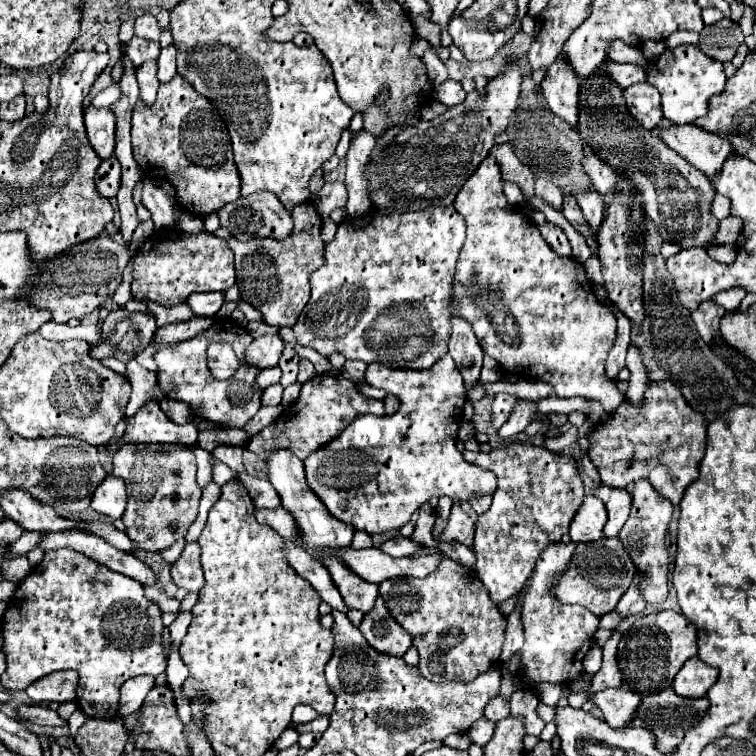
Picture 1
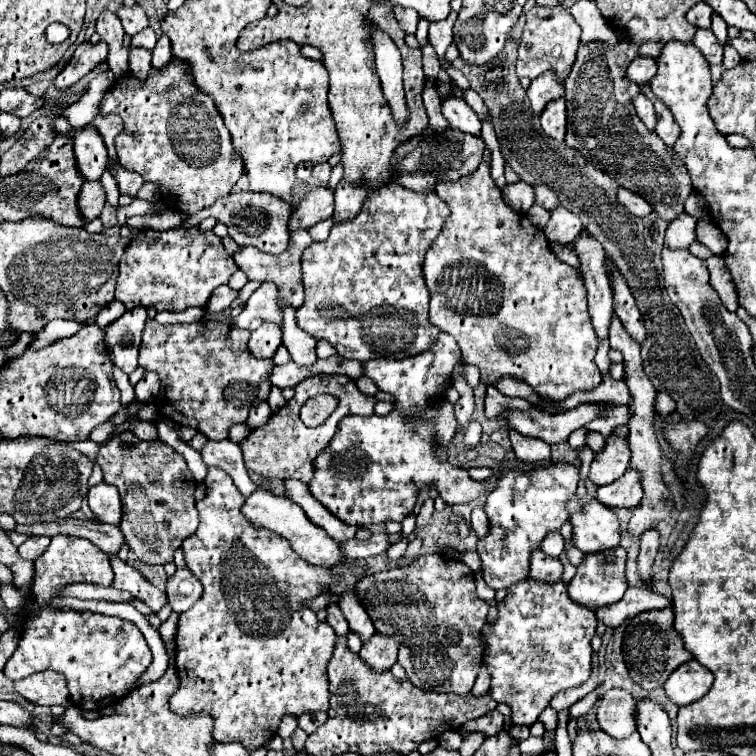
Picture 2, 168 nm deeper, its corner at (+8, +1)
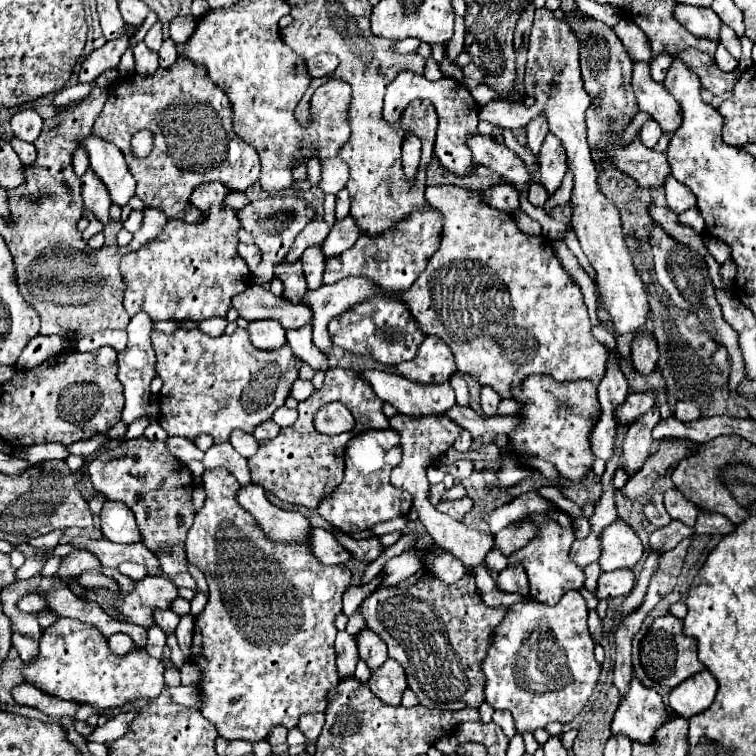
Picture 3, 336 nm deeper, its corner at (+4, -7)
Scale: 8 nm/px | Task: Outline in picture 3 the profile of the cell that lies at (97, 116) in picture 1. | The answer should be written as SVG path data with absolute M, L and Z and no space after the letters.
M88 168L82 178L82 198L84 198L84 206L98 218L102 220L104 224L110 220L108 216L108 208L112 204L110 196L108 196L108 190L104 188L104 182L98 180L98 176L92 172L92 168Z

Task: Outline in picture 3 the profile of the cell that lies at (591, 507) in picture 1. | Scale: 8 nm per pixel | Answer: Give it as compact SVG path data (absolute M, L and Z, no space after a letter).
M616 518L600 534L600 558L598 564L602 570L614 568L632 568L642 556L642 542L634 534L628 522Z

